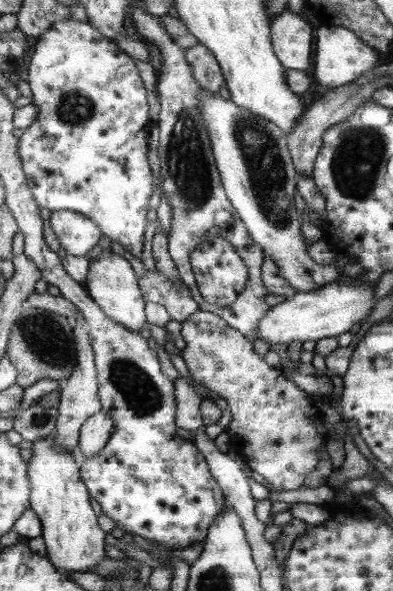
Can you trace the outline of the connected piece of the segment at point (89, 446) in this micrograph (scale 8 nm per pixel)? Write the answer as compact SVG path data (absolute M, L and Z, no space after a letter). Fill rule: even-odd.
M104 411L93 414L81 426L79 449L84 458L94 456L109 441L114 430L114 419Z

